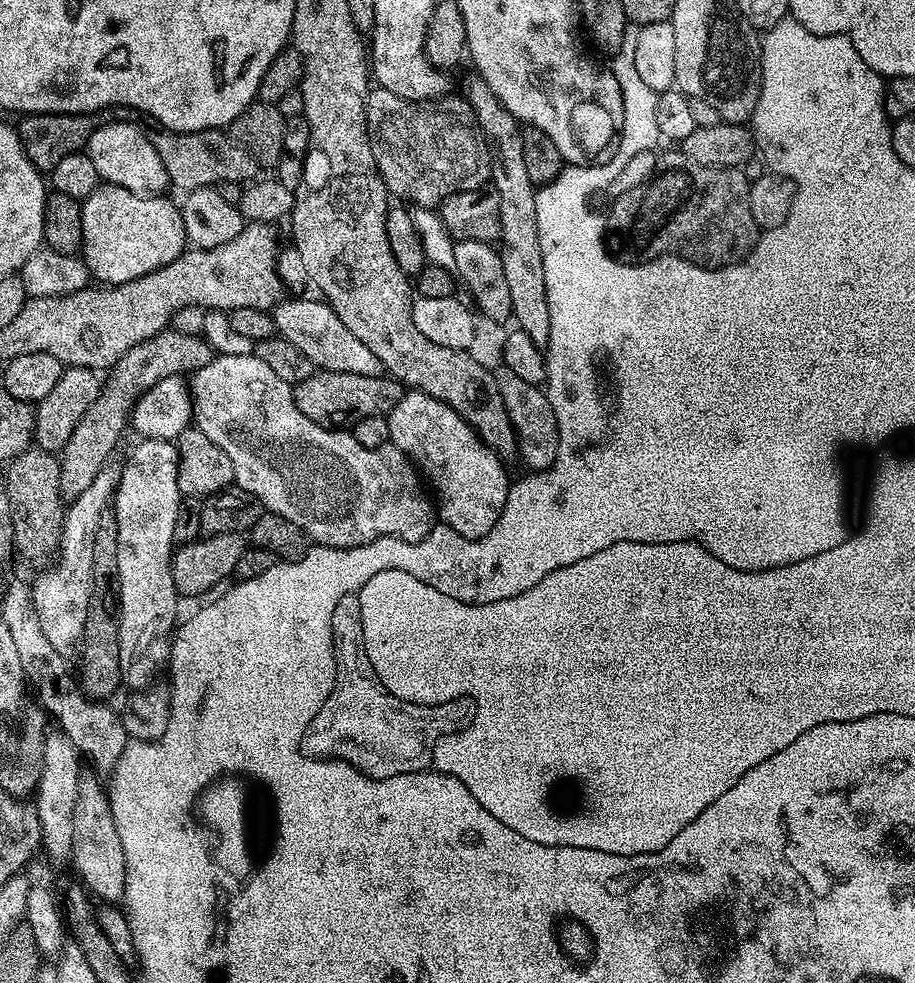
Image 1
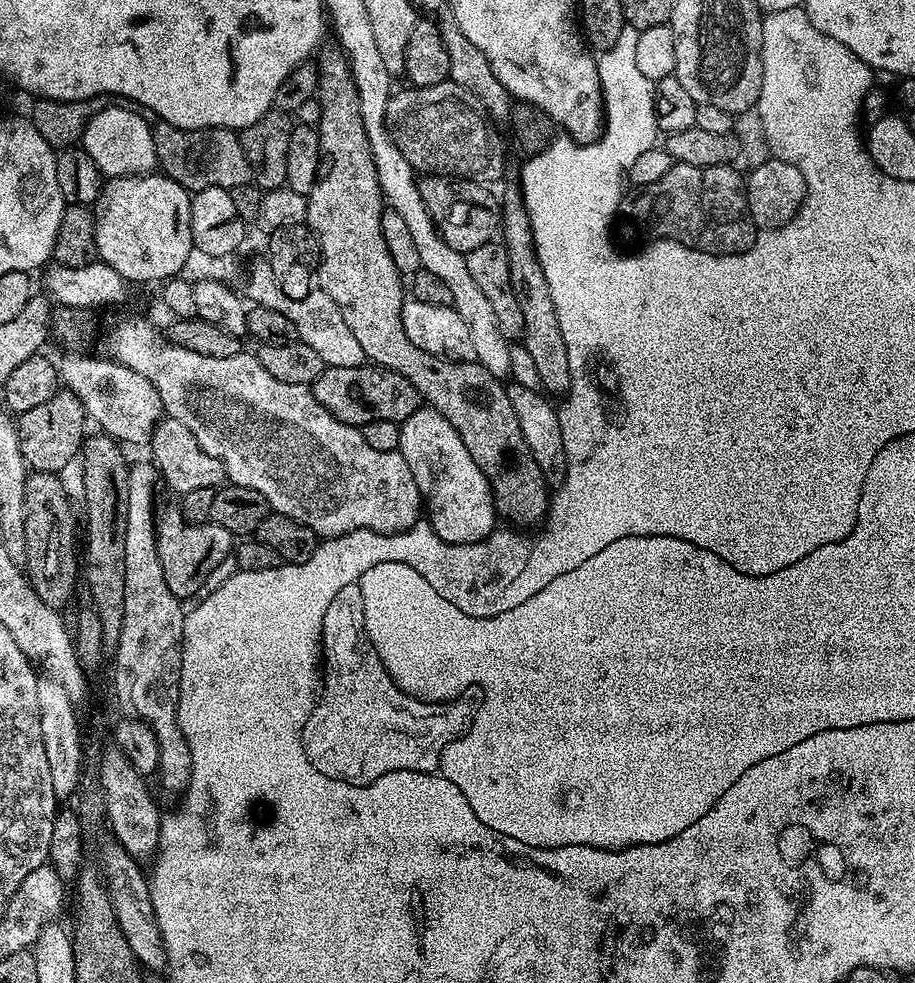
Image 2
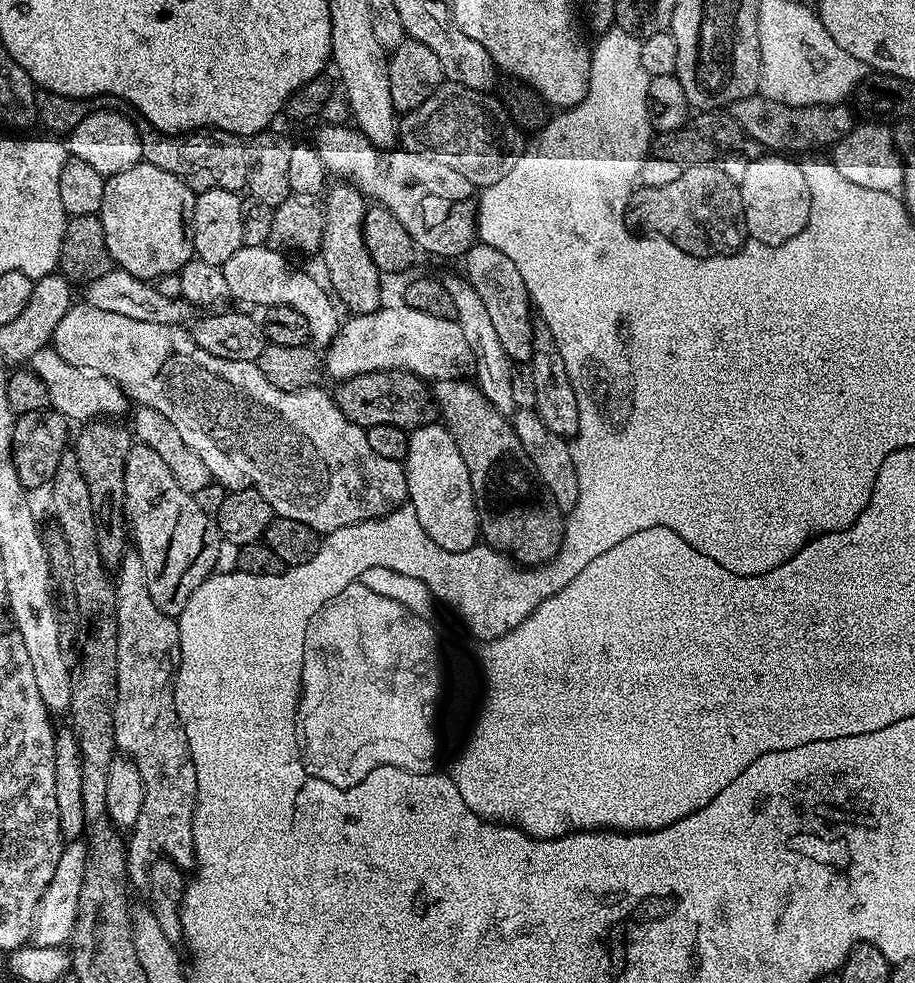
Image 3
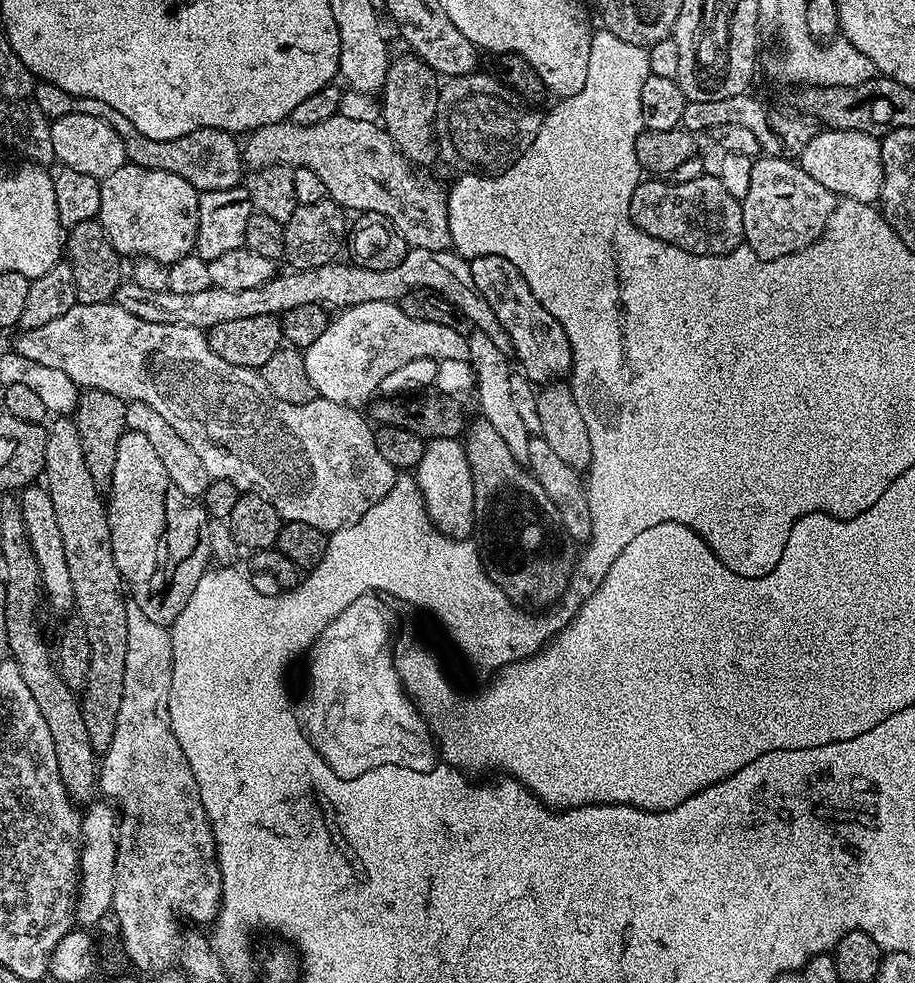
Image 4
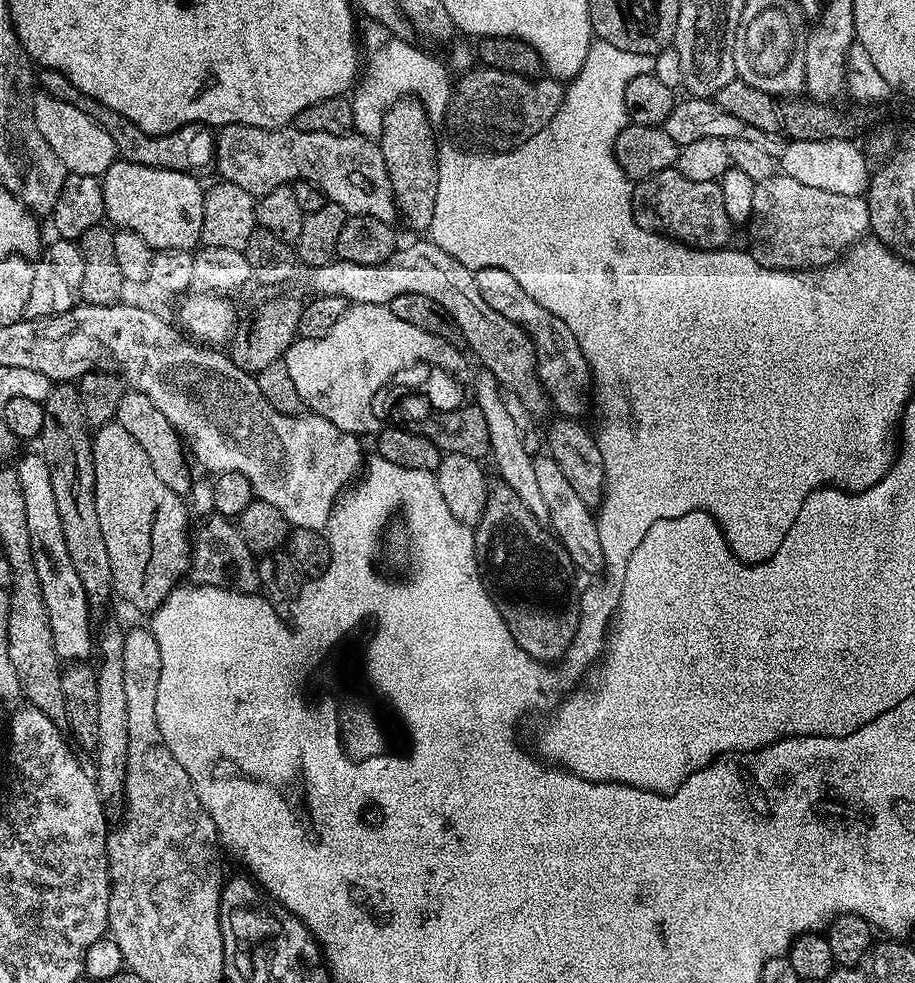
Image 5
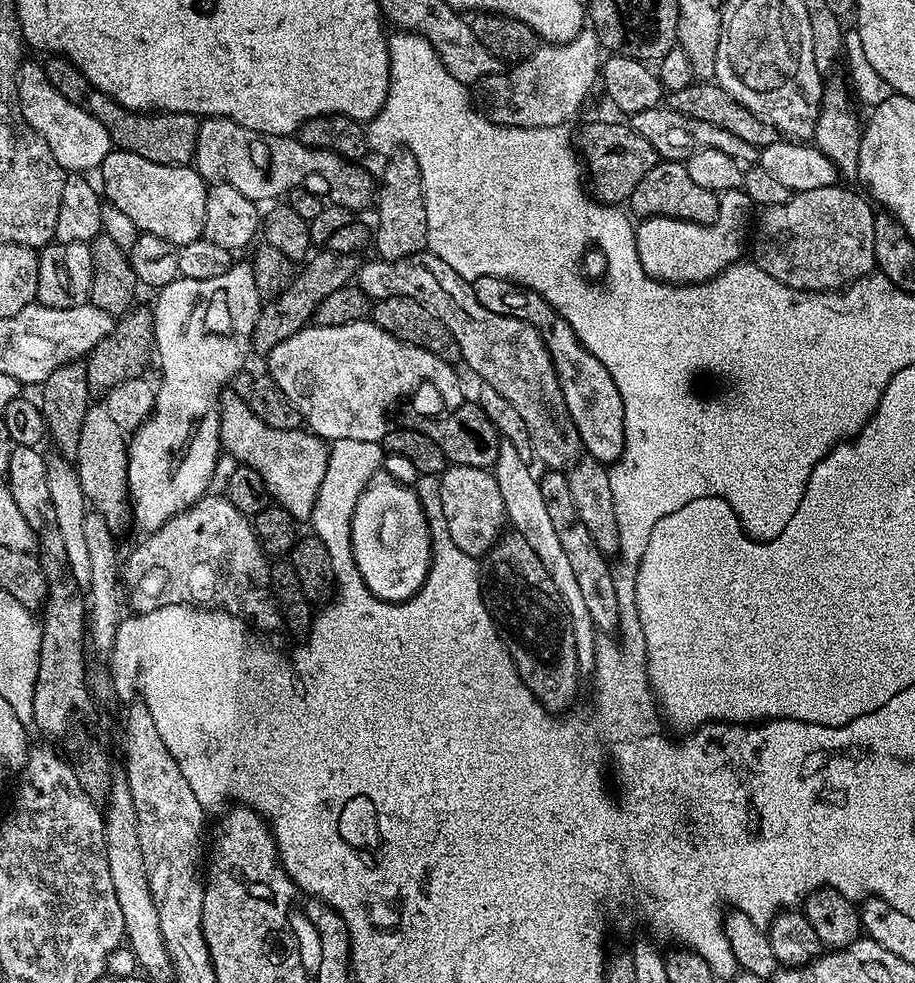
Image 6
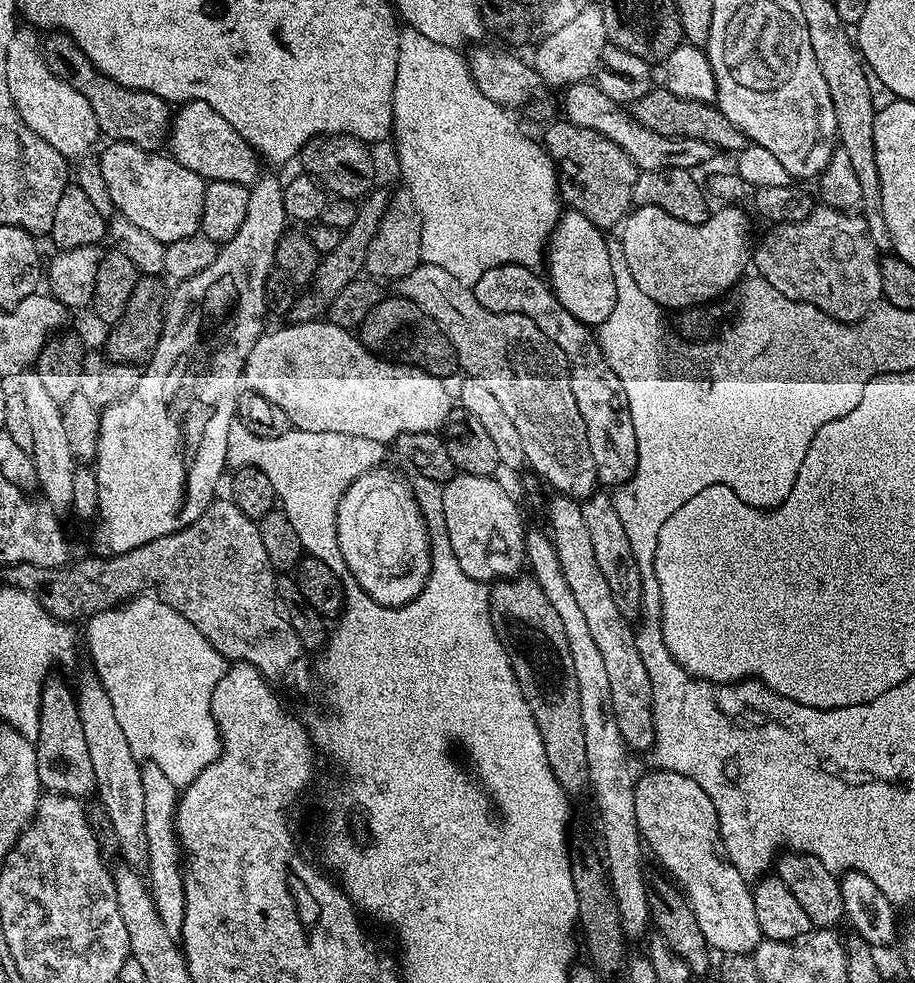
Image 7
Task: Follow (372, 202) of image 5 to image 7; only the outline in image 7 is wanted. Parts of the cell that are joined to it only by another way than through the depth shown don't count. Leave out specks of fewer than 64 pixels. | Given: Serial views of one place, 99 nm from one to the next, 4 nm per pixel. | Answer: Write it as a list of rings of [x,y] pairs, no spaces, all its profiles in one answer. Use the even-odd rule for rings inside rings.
[[[190,100],[175,109],[166,144],[169,149],[172,147],[172,159],[198,174],[205,182],[221,180],[251,186],[261,175],[262,164],[256,151],[238,130],[234,130],[234,126],[230,126],[230,122],[226,122],[226,118],[222,118],[222,114],[218,114],[218,110],[214,110],[214,106],[206,102]]]

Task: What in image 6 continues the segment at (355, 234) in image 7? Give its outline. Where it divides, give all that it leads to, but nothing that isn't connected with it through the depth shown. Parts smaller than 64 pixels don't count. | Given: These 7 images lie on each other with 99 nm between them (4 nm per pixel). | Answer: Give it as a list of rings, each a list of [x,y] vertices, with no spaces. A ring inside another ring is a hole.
[[[317,251],[303,265],[305,268],[301,267],[295,273],[286,290],[282,291],[282,294],[275,300],[267,301],[261,307],[252,335],[253,349],[257,353],[260,351],[261,354],[267,354],[274,350],[274,346],[278,346],[278,342],[286,342],[286,338],[309,327],[310,321],[315,317],[318,302],[322,302],[322,298],[327,298],[329,294],[334,294],[334,290],[342,290],[342,286],[353,283],[357,279],[361,263],[361,257],[356,254]]]

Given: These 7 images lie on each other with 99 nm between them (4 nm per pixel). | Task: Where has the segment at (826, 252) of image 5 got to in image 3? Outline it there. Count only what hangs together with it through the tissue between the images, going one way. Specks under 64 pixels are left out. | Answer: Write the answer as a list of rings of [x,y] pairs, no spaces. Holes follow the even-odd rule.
[[[784,154],[764,155],[768,156],[749,159],[746,174],[739,183],[747,235],[760,244],[784,244],[808,224],[810,186],[806,186],[803,167],[792,161],[795,159]]]

